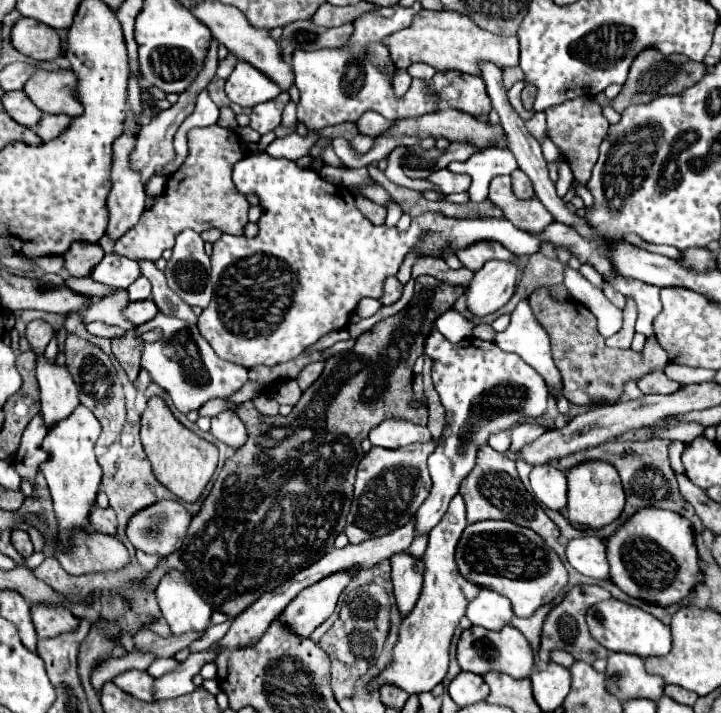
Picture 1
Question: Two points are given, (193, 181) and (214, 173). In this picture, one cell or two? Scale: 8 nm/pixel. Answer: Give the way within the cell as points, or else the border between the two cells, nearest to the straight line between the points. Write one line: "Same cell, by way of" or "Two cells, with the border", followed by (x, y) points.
Same cell, by way of (205, 178)

